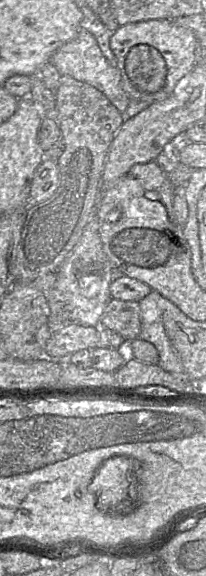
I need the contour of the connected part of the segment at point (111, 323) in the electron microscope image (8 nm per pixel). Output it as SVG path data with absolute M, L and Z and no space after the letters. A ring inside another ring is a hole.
M112 298L101 318L100 328L107 328L120 334L126 341L140 336L140 304Z

